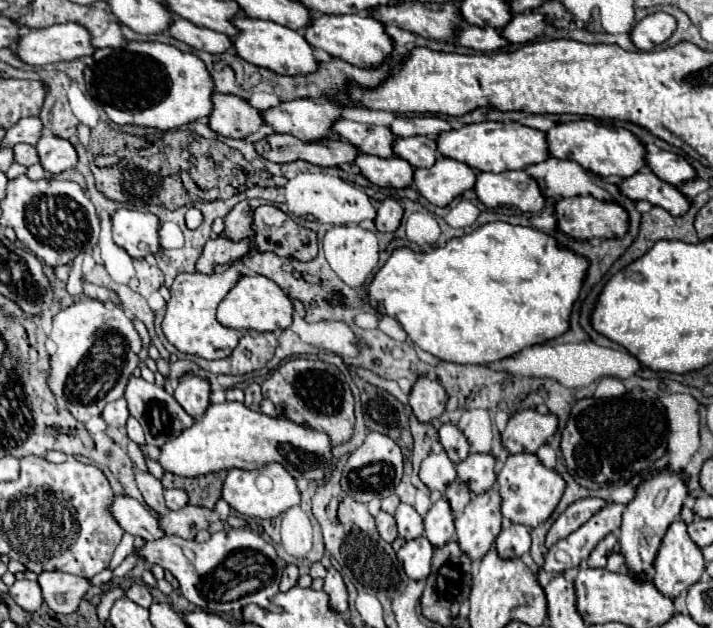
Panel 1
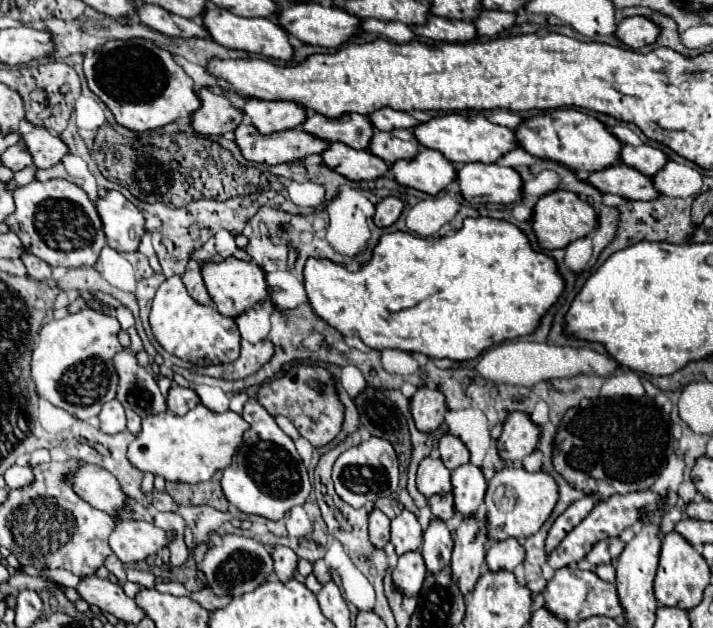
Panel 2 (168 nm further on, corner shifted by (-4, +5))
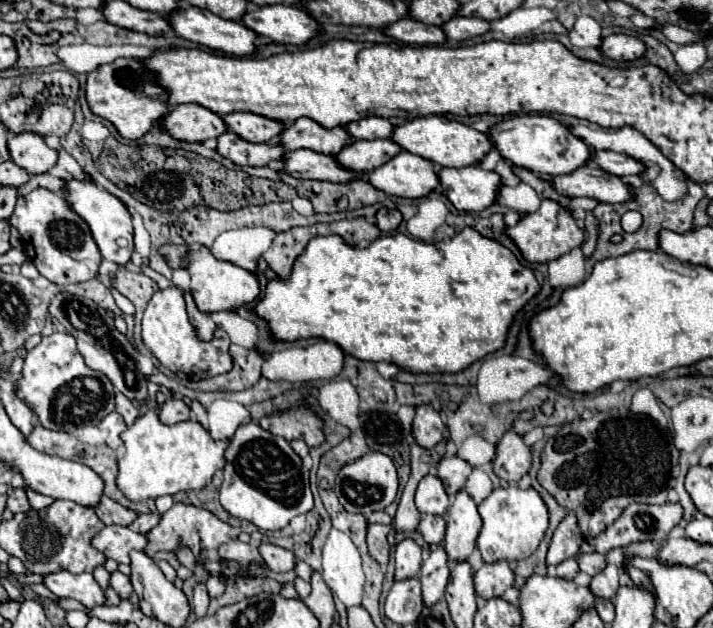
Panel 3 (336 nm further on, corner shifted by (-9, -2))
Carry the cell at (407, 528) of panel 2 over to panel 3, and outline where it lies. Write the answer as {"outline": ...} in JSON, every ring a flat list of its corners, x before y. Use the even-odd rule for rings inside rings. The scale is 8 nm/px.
{"outline":[[405,538,395,550,395,580,415,578,419,574,421,562,421,548,411,538]]}

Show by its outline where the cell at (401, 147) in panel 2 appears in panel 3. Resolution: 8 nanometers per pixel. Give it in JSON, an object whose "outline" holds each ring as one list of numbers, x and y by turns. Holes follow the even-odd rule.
{"outline":[[355,140,347,144,341,152,335,154,335,160,341,168,353,172,367,172,391,160,401,148,393,144,393,140]]}

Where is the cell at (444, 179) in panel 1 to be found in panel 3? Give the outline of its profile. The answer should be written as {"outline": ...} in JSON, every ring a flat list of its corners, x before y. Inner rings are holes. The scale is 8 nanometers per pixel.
{"outline":[[399,152,383,166,367,172,367,178,373,188,401,198,423,198,439,184,435,166,411,152]]}

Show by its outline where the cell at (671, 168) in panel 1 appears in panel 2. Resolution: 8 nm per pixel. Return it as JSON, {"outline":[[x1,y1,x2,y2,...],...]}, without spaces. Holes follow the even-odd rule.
{"outline":[[624,145,622,163,640,169,648,177,654,177,668,163,668,155,652,145,640,145,640,147]]}

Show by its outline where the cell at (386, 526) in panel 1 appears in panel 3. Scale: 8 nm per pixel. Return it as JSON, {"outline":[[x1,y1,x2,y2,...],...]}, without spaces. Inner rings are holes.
{"outline":[[369,524,369,528,367,528,367,548,369,548,369,554,381,566,387,566,387,560,389,560,387,534,391,530,393,530,391,526,383,526,383,524]]}

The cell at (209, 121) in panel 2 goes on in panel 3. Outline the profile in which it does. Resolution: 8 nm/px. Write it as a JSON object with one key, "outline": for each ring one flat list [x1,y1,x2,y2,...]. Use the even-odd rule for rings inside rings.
{"outline":[[179,104,171,108,159,120,159,128,165,130,171,138,183,142,203,142,207,138,217,138,221,132,227,132,221,116,201,108,199,104]]}

